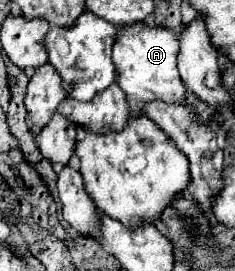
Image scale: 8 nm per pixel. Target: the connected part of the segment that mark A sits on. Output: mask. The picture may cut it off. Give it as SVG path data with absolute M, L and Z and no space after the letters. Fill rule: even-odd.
M139 22L139 26L119 26L113 46L113 62L117 70L117 82L127 94L127 102L131 108L131 116L141 114L143 102L149 100L165 100L181 104L187 96L185 86L179 78L177 70L177 54L179 54L179 42L177 34L165 26L157 24L145 24Z

